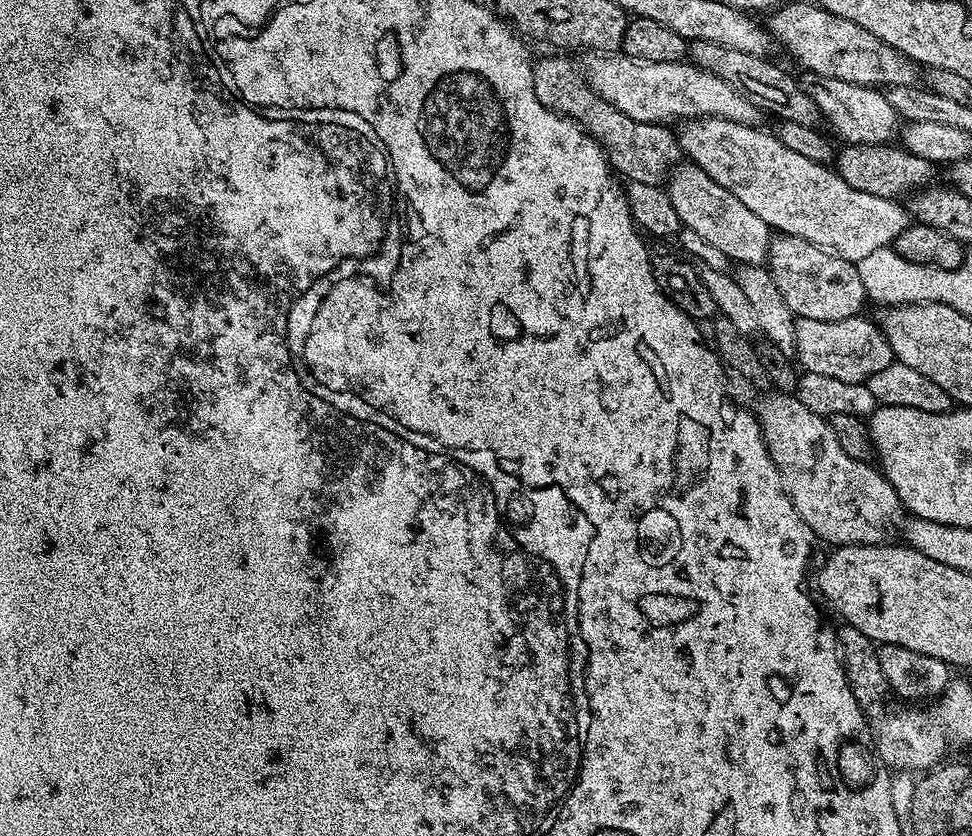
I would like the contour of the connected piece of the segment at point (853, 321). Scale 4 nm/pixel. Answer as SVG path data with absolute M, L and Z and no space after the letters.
M863 315L842 318L842 322L818 322L818 318L799 318L796 320L794 338L796 339L795 359L804 372L827 374L841 382L863 384L869 376L886 370L894 363L890 342L880 333L879 323L864 320Z

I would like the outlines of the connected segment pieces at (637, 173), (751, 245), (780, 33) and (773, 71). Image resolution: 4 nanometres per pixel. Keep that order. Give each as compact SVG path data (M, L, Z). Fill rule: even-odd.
M552 55L556 56L544 56L532 65L534 94L538 94L538 102L542 102L542 106L546 106L552 112L568 116L589 136L596 139L608 156L612 171L623 177L625 181L634 184L663 185L682 156L680 142L674 135L673 129L671 132L668 129L671 127L664 124L638 122L622 114L622 110L610 106L606 98L599 96L581 73L580 76L576 73L576 64L568 57L571 55Z
M681 163L674 174L667 177L666 191L681 225L694 230L704 241L722 250L732 262L737 265L763 265L767 261L769 245L774 239L768 224L762 222L758 214L750 214L750 210L746 210L746 206L742 206L730 190L722 190L722 186L711 180L697 164Z
M784 2L771 13L770 19L773 41L779 47L781 44L813 76L842 78L842 82L854 82L881 90L917 83L918 68L913 61L882 42L882 38L874 38L870 30L862 30L858 22L850 22L850 18L838 18L838 14L830 14L819 3Z
M701 40L689 43L687 59L695 67L722 78L722 82L734 86L738 92L744 93L745 96L761 105L780 104L779 119L781 121L798 122L802 126L811 128L821 123L822 117L818 106L814 106L814 98L806 94L804 85L799 79L795 80L790 73L783 72L775 64L775 59L745 54L743 50L730 50L726 46L718 46L718 42L702 42Z

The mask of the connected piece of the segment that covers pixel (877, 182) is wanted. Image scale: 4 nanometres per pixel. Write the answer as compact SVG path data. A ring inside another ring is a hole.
M892 142L844 144L839 149L834 164L846 186L854 186L854 190L862 190L862 194L878 194L878 198L887 200L899 201L911 193L927 189L933 183L933 164L926 158L918 158L918 154L910 154L903 146Z

